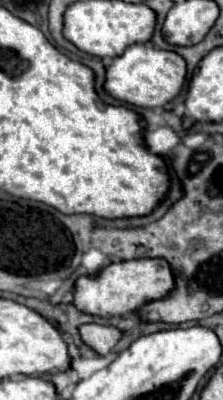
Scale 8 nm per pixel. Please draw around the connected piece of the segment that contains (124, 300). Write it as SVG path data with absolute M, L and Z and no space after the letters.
M132 259L116 261L104 267L98 275L82 275L74 283L74 307L82 313L106 317L134 313L142 303L150 299L162 299L166 291L174 287L170 265L164 259Z

